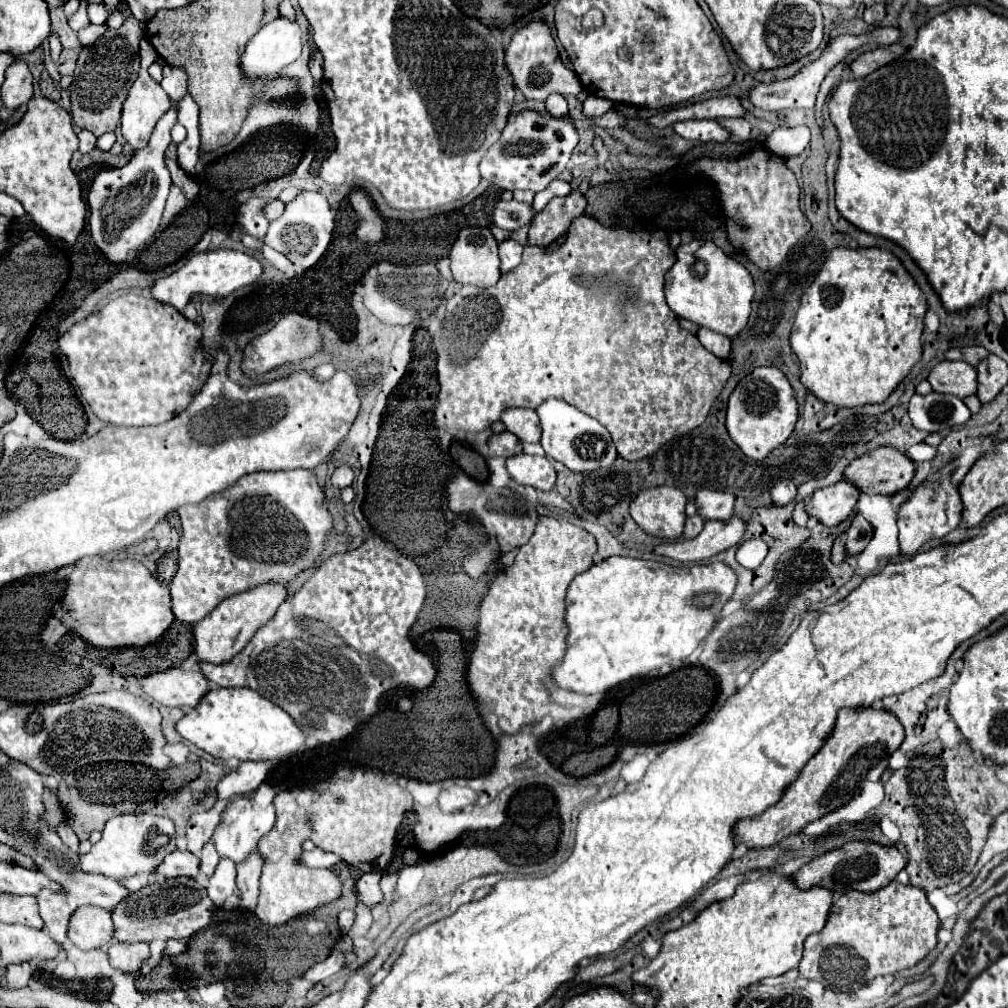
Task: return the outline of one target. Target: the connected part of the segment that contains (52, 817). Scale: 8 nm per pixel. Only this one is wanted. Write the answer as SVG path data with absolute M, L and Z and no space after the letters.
M45 788L43 792L43 806L45 806L45 814L43 814L43 822L49 826L49 830L57 830L57 826L67 820L67 814L61 806L61 800L55 792L51 792L49 788Z

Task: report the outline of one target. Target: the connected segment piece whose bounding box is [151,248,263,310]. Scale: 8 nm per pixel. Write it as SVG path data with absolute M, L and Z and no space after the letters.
M229 248L203 250L195 256L191 256L189 262L183 264L171 276L157 278L151 286L151 296L163 304L169 304L177 310L183 310L187 306L187 302L197 294L209 294L209 296L217 296L217 298L229 296L231 292L257 282L261 272L263 272L261 262L257 262L253 256L249 256L241 250L229 250Z

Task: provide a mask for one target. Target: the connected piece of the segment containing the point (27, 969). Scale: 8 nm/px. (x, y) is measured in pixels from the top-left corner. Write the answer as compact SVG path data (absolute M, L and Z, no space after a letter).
M27 962L23 964L11 964L7 968L7 986L9 988L25 988L31 978L31 966Z

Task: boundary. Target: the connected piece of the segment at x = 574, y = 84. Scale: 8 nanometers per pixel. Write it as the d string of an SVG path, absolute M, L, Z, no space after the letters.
M529 22L527 26L513 34L511 44L505 48L505 66L509 68L515 88L519 88L527 100L543 102L549 94L577 96L583 90L579 76L573 70L565 68L563 62L559 60L555 40L545 22Z

